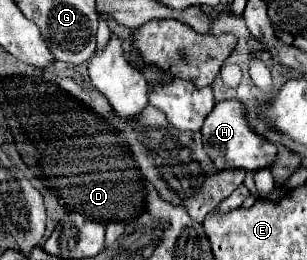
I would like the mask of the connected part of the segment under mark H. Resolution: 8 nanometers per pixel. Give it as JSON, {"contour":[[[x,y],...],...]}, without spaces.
{"contour":[[[220,101],[214,105],[212,113],[206,117],[202,129],[204,139],[204,151],[212,159],[216,171],[224,169],[244,169],[244,171],[260,171],[268,169],[270,163],[274,163],[276,157],[276,145],[258,137],[246,121],[244,109],[238,101]]]}

